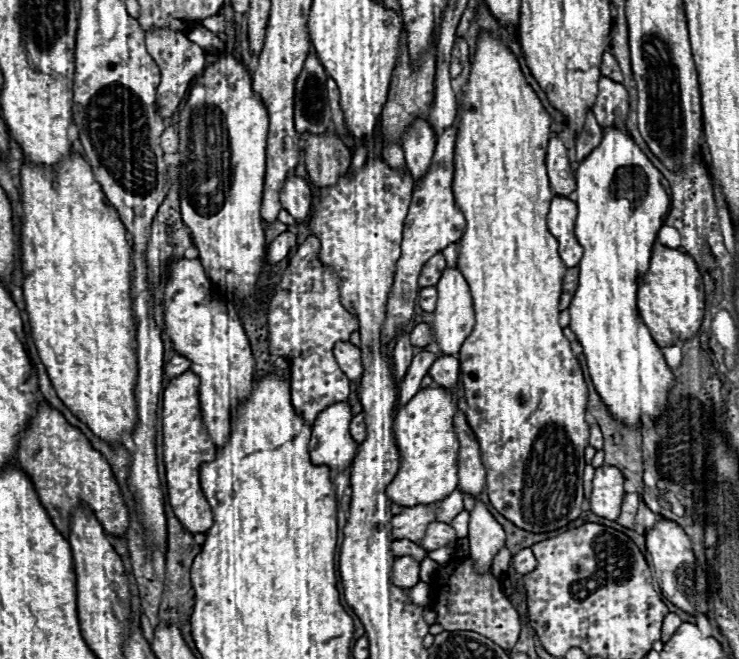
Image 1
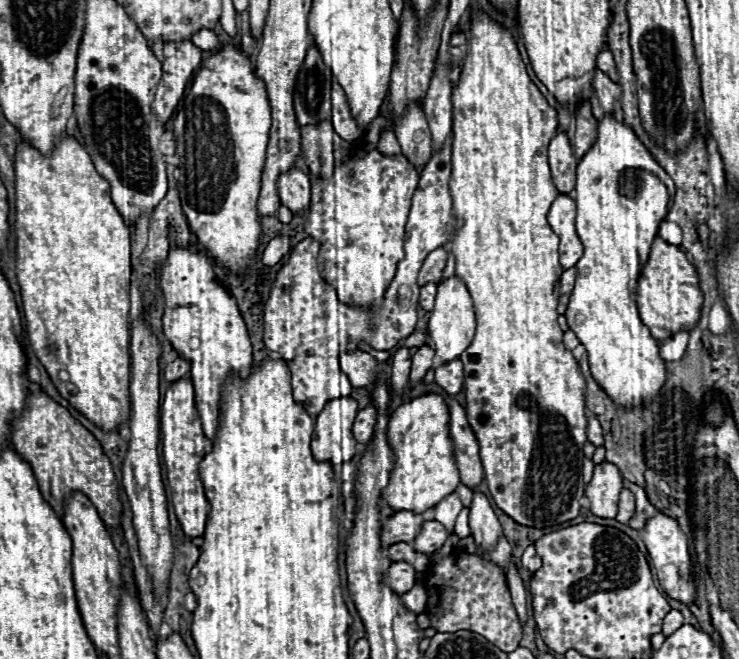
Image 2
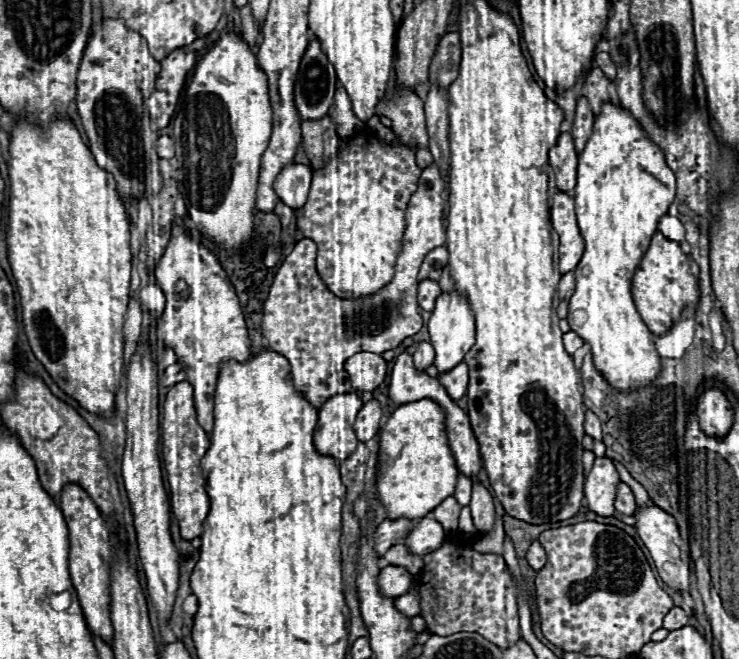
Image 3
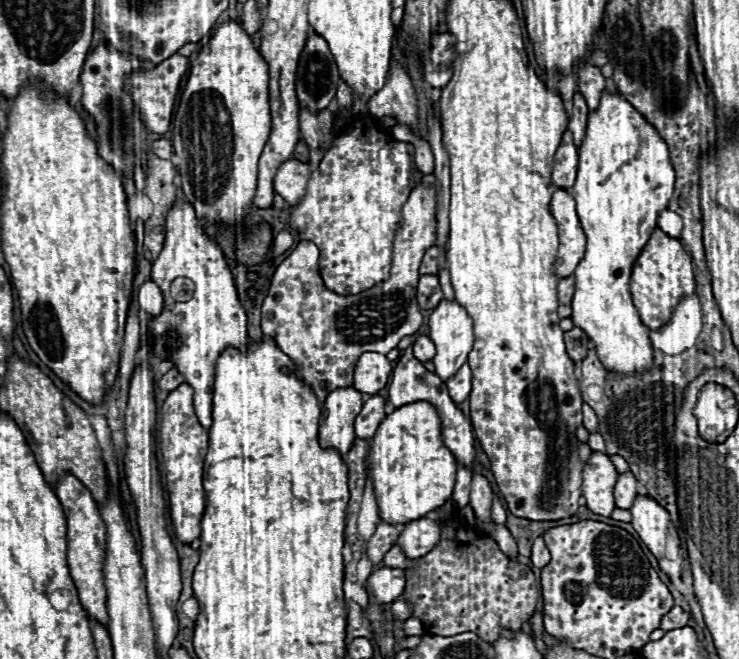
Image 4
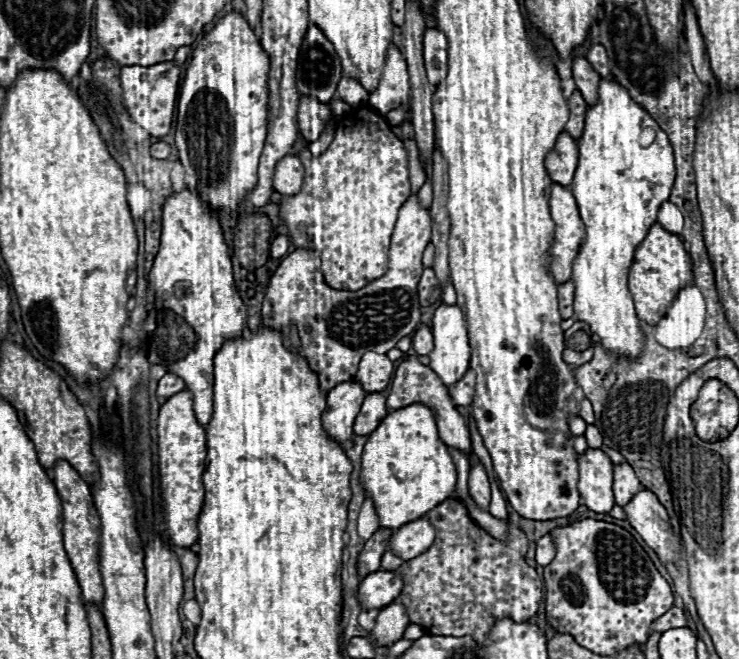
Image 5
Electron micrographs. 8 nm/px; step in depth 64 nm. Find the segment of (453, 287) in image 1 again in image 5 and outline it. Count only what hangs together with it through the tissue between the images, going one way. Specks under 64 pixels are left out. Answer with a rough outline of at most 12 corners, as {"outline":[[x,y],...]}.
{"outline":[[442,304],[432,318],[430,368],[452,388],[468,370],[464,314]]}

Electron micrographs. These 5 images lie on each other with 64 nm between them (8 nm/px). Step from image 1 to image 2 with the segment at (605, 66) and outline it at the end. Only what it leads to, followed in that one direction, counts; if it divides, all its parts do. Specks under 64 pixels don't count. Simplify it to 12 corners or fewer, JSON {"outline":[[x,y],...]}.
{"outline":[[600,52],[598,68],[604,70],[614,82],[618,80],[612,54]]}

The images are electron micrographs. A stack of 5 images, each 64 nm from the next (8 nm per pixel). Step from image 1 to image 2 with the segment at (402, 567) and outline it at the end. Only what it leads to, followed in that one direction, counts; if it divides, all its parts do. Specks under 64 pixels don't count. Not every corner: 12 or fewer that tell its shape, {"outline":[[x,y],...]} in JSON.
{"outline":[[394,562],[386,572],[392,592],[404,594],[416,584],[408,562]]}

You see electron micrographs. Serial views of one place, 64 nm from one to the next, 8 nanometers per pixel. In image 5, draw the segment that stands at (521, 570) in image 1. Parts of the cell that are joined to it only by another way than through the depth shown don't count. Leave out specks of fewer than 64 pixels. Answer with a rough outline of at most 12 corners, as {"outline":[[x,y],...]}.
{"outline":[[550,534],[536,544],[536,562],[546,566],[554,560],[556,548]]}

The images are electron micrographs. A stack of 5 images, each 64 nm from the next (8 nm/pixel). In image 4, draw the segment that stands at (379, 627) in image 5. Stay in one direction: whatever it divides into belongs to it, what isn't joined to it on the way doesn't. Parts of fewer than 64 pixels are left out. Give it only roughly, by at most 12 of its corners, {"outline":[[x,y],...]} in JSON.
{"outline":[[404,600],[390,604],[396,622],[406,622],[412,616],[412,606]]}

